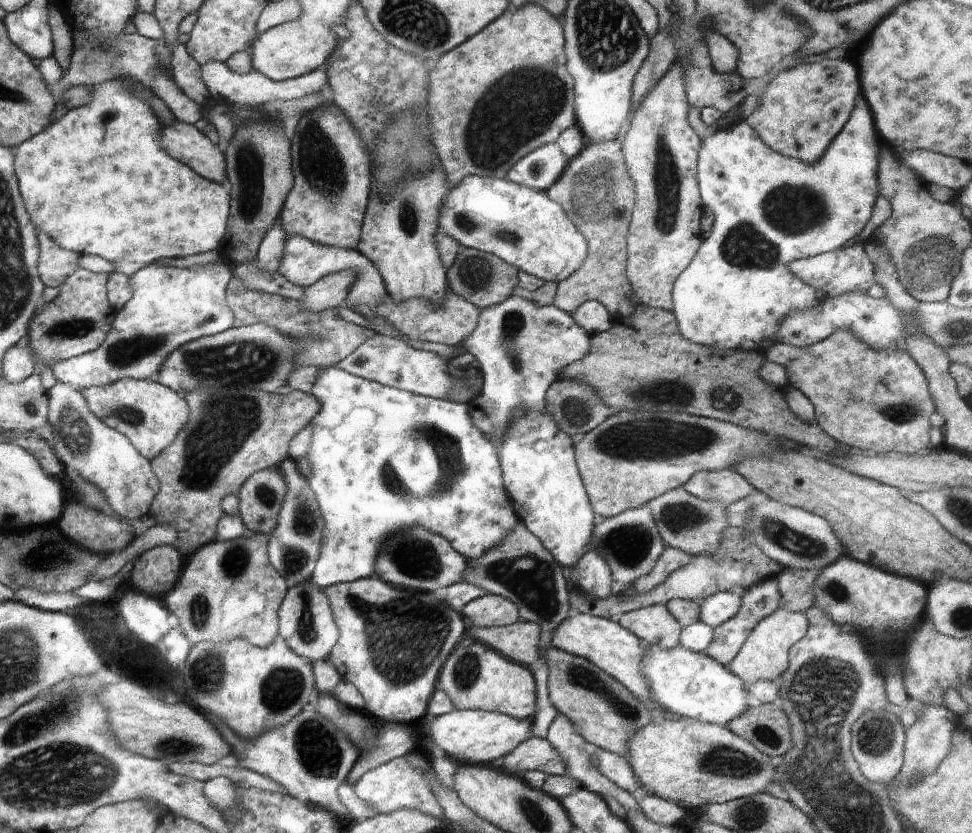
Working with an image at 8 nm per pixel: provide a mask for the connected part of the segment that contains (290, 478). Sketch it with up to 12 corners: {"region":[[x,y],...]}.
{"region":[[292,457],[278,470],[286,496],[269,535],[270,564],[288,588],[320,556],[324,520]]}

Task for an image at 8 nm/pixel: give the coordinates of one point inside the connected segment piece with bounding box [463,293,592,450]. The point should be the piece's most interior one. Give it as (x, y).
(522, 348)

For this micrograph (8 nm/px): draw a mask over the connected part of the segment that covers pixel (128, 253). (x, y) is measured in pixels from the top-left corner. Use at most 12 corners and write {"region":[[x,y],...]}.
{"region":[[137,78],[14,148],[32,224],[132,276],[219,249],[230,184]]}

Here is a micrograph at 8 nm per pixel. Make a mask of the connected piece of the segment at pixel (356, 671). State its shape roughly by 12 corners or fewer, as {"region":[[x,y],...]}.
{"region":[[376,576],[325,588],[329,658],[376,718],[420,720],[466,618]]}

